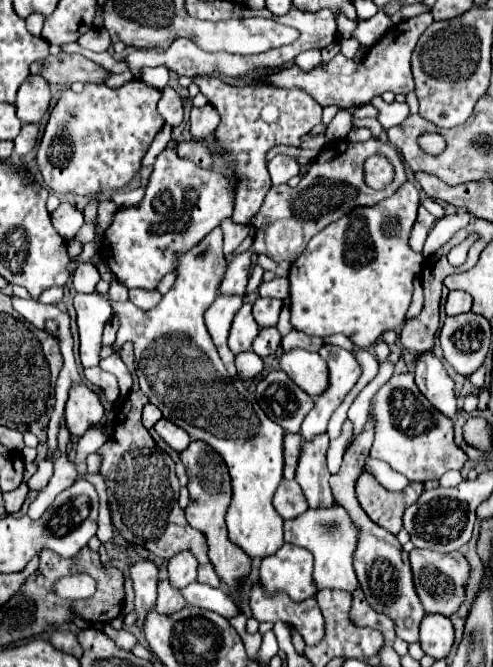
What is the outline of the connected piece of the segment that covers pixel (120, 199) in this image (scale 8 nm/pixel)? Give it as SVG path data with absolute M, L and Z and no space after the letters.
M139 187L138 189L135 189L133 191L127 192L127 191L116 191L112 195L112 200L118 205L118 206L131 206L139 203L145 193L144 187Z

